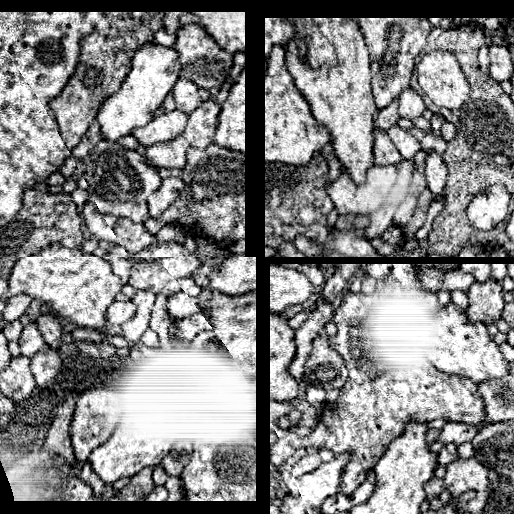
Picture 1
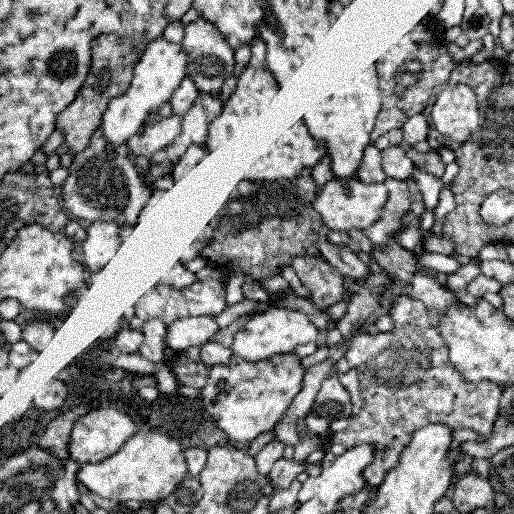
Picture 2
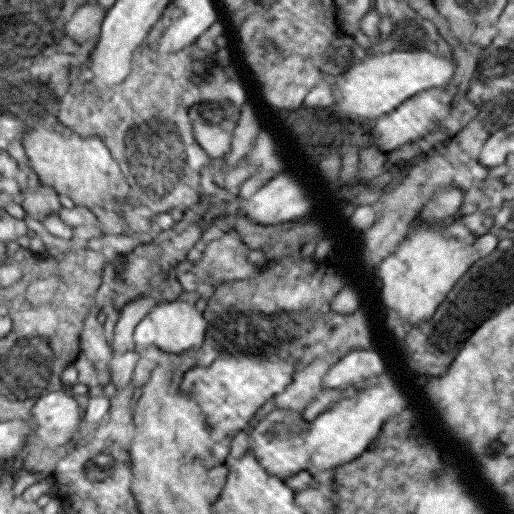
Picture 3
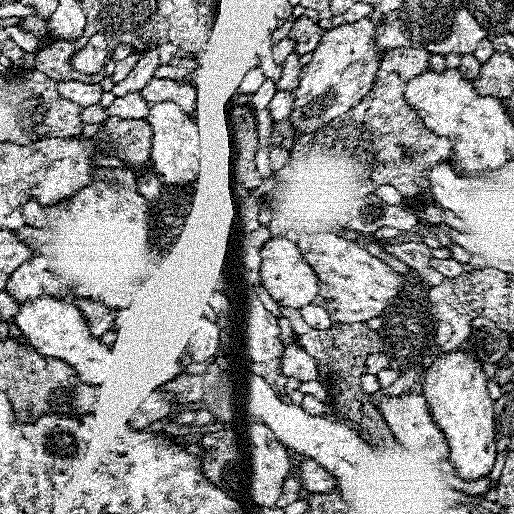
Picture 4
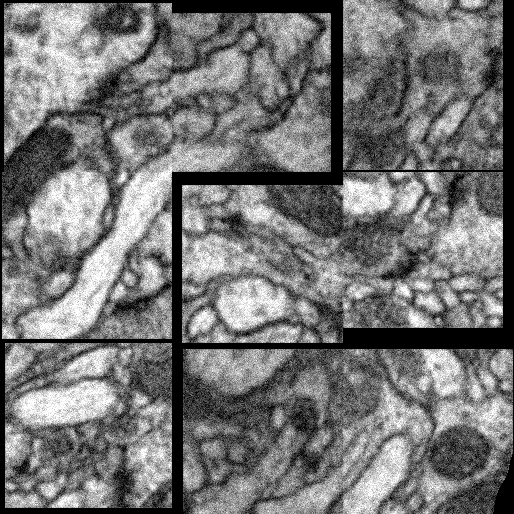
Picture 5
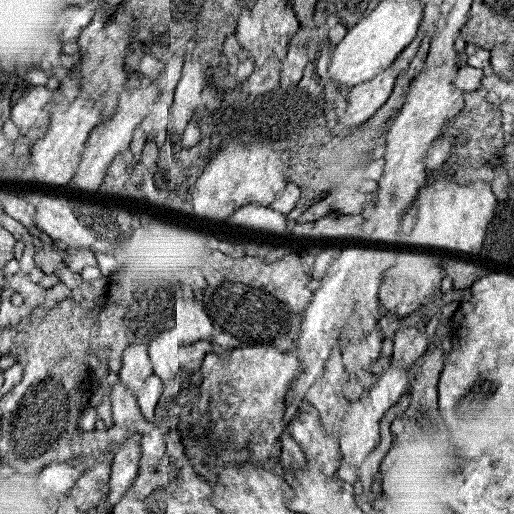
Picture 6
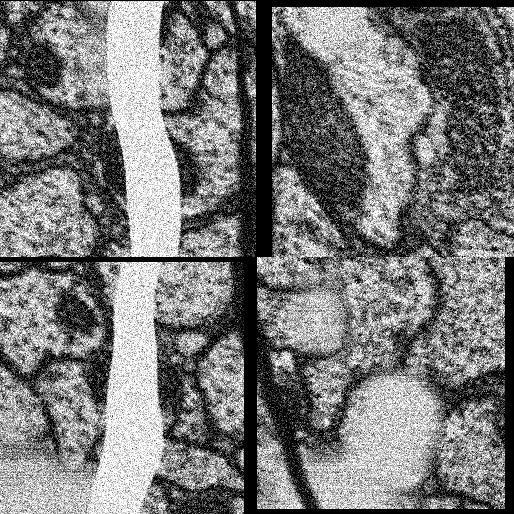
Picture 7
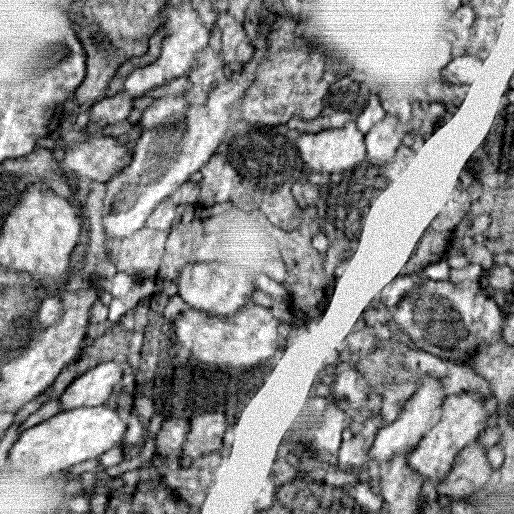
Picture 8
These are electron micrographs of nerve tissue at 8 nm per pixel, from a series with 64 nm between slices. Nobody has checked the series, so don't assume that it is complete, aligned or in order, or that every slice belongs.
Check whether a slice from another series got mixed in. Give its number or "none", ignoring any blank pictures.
7

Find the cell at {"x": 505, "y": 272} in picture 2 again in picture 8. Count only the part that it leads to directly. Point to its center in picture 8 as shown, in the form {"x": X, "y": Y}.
{"x": 479, "y": 254}

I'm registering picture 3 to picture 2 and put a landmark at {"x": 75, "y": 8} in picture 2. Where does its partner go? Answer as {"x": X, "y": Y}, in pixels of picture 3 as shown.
{"x": 458, "y": 504}

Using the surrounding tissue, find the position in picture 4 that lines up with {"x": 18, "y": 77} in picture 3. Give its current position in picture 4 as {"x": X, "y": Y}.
{"x": 452, "y": 5}

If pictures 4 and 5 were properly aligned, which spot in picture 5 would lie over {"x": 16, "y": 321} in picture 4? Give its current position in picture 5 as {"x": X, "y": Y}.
{"x": 233, "y": 47}

